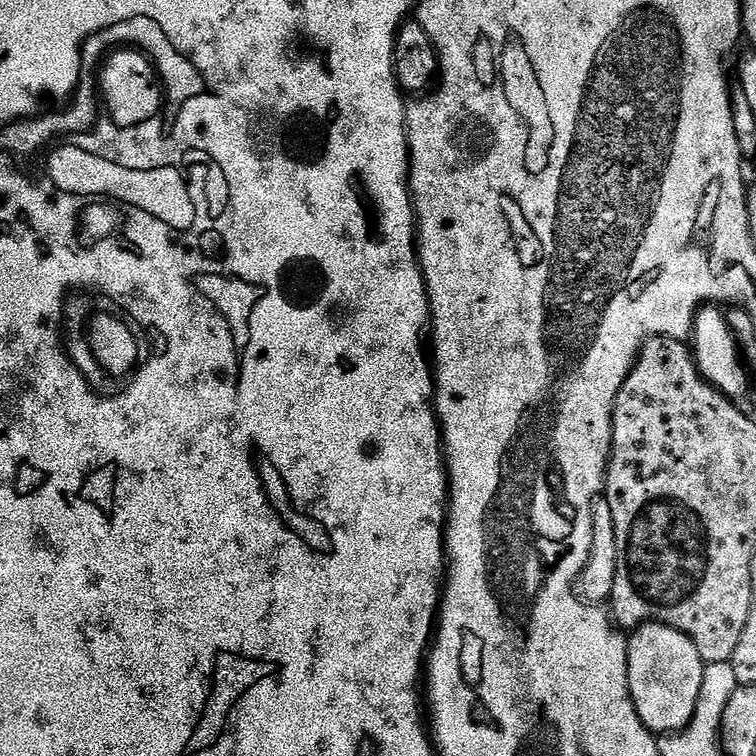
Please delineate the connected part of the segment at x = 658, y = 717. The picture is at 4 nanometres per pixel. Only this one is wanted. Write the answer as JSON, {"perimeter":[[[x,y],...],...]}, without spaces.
{"perimeter":[[[644,622],[631,633],[628,640],[628,689],[638,718],[649,732],[671,734],[687,728],[702,690],[704,665],[694,642],[676,628]]]}

